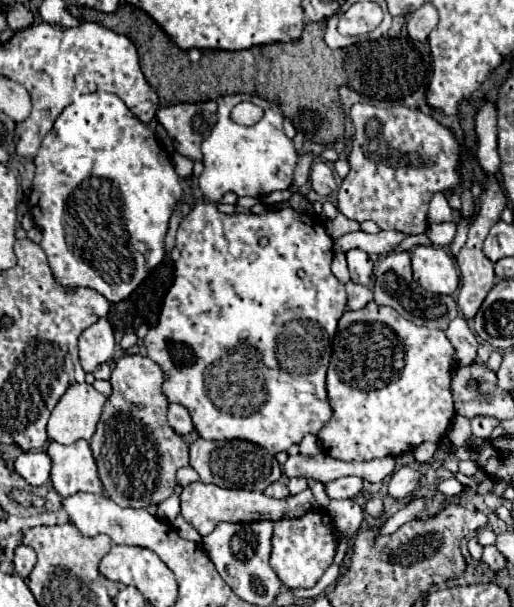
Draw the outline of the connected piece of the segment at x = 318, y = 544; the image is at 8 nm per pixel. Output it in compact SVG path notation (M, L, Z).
M310 511L298 519L280 519L274 523L270 567L286 587L290 589L314 587L328 569L328 565L334 561L334 555L336 555L334 523L326 511Z

